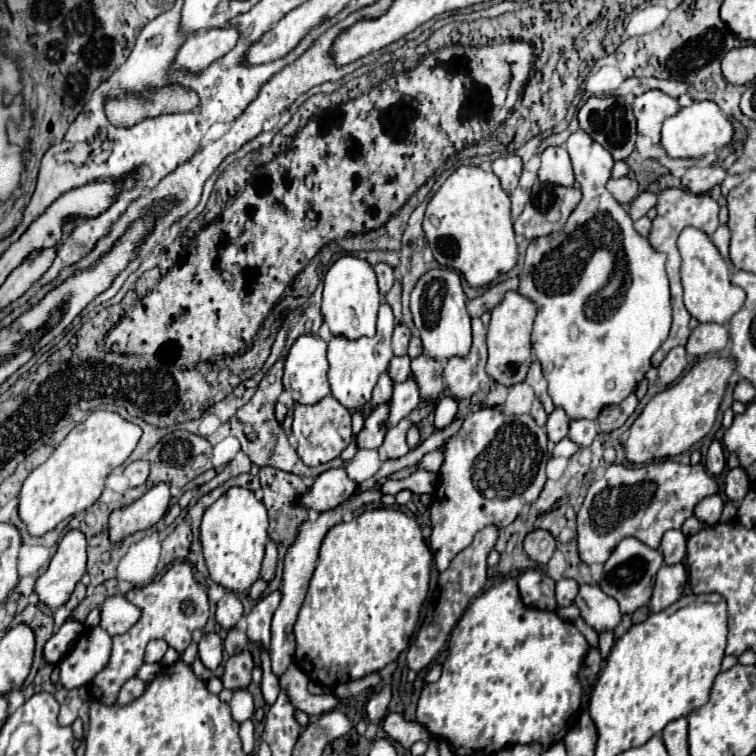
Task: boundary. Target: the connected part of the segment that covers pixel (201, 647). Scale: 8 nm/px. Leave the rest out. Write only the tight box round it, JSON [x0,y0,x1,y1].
[198,633,222,671]

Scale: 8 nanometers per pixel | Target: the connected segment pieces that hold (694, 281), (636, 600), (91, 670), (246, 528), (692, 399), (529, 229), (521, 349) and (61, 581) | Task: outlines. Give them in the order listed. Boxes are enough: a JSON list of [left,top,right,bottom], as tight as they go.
[[678,227,746,323],[600,537,664,613],[58,627,110,689],[200,487,268,593],[624,355,734,463],[514,181,580,239],[486,291,536,385],[34,529,86,609]]

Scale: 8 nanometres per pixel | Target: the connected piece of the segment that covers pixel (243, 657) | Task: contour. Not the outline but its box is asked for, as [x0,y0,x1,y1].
[222,649,252,689]

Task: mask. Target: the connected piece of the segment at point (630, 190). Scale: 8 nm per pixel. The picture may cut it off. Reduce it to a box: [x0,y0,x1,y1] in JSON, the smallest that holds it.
[608,177,638,203]

